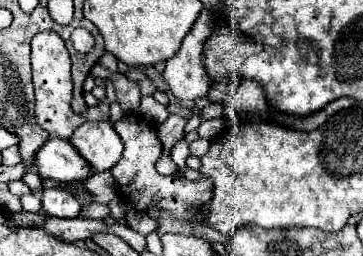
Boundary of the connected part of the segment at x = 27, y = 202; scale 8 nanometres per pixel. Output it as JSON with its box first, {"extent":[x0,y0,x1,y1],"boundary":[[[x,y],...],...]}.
{"extent":[20,194,42,212],"boundary":[[[26,194],[20,198],[22,200],[22,208],[28,210],[28,212],[40,212],[42,210],[42,202],[38,196],[32,196],[32,194]]]}

